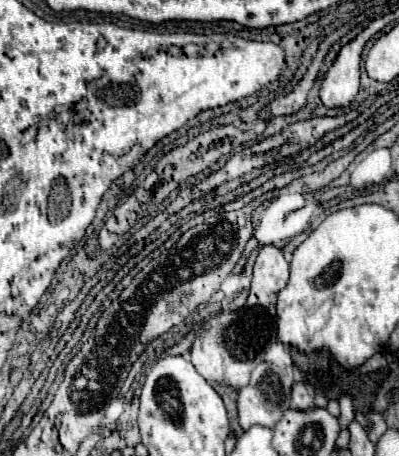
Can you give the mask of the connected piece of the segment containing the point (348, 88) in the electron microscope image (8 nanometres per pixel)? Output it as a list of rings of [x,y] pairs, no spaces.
[[[379,18],[373,20],[365,30],[361,30],[349,44],[339,50],[319,88],[319,98],[327,108],[349,106],[355,100],[359,92],[359,64],[363,46],[381,28],[383,26],[379,26]]]

